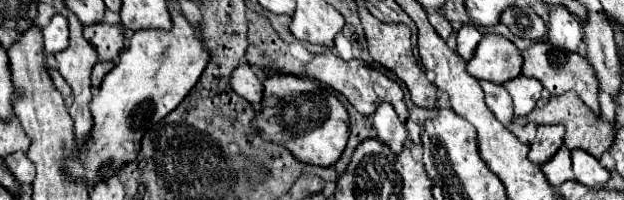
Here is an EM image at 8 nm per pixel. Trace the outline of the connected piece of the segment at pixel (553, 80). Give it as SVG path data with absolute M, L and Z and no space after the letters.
M537 43L537 45L523 51L523 59L525 59L523 61L523 75L539 79L541 85L551 93L551 97L559 97L559 95L565 95L567 91L573 91L595 115L601 115L599 99L597 99L601 85L599 85L599 79L597 79L593 65L583 55L555 47L551 43Z

